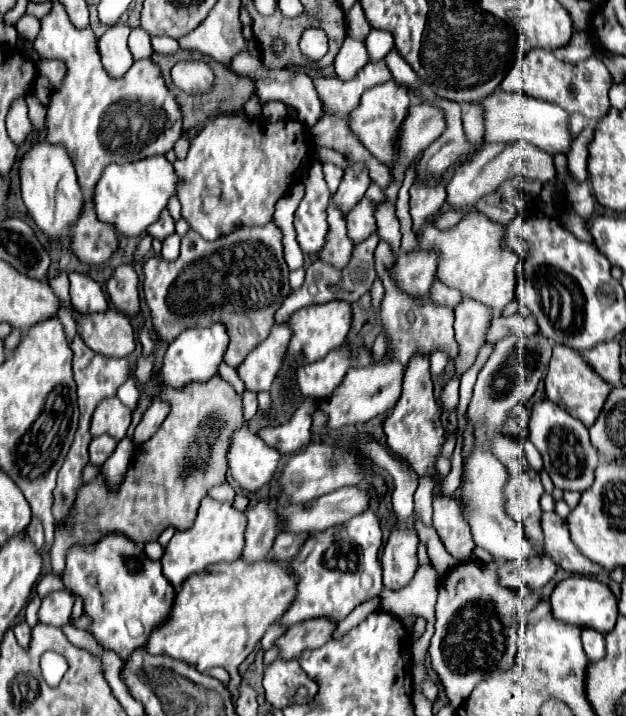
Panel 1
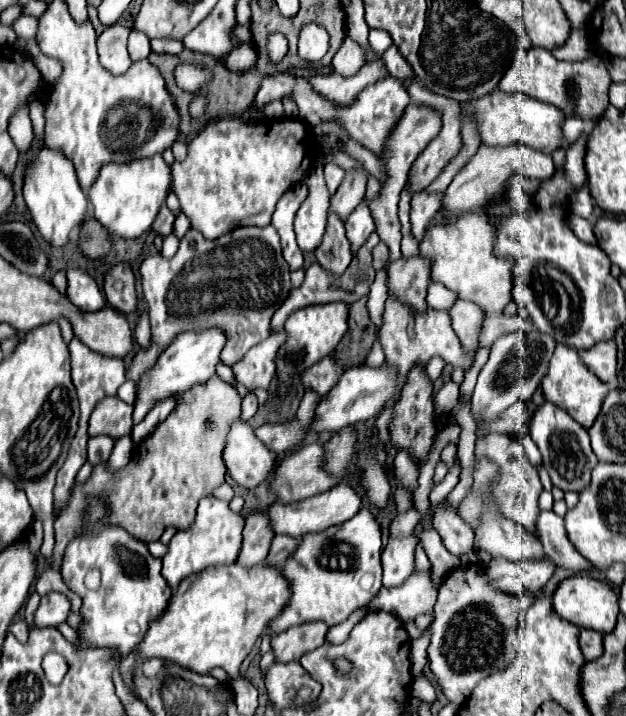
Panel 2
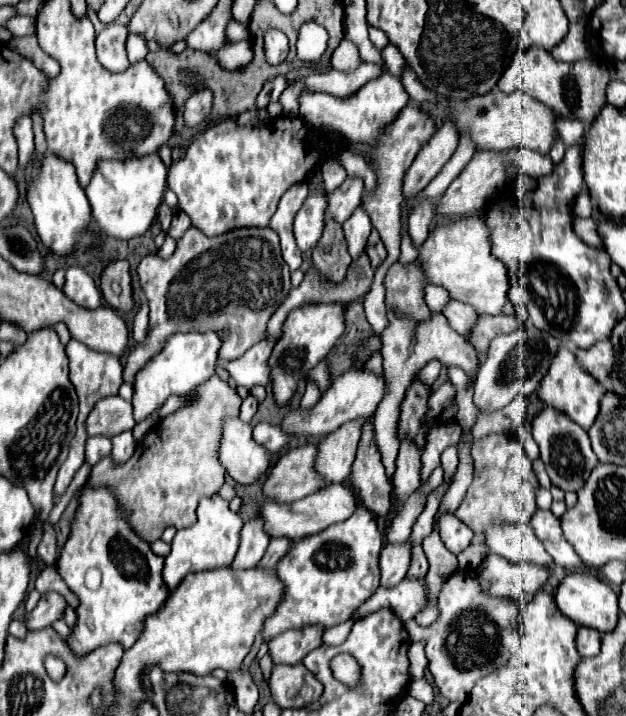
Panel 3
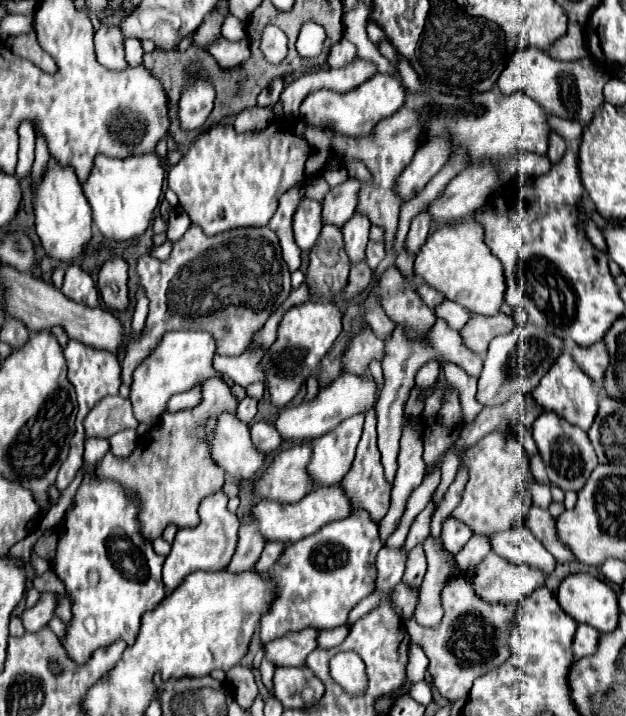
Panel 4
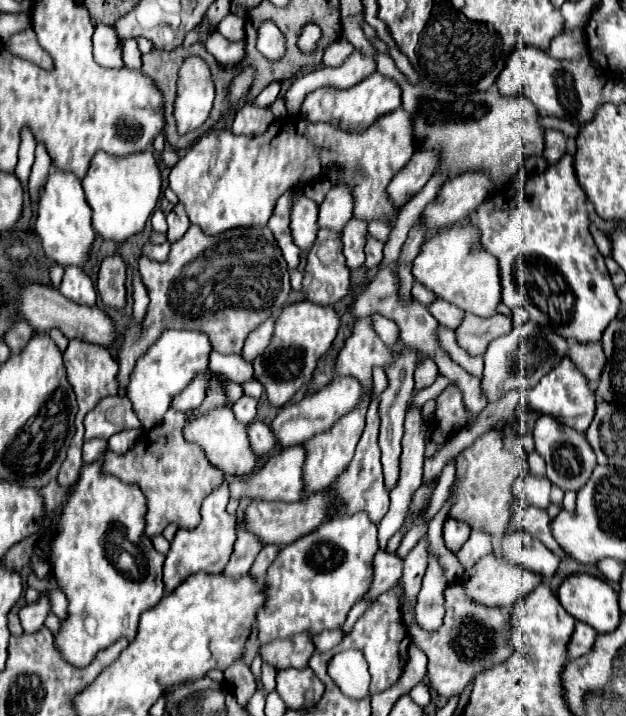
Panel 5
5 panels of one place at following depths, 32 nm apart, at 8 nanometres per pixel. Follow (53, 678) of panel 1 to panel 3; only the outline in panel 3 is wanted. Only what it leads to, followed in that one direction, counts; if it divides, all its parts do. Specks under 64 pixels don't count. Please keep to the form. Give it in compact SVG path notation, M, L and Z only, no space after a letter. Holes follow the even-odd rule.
M48 656L48 658L46 658L46 670L48 670L48 676L54 676L54 680L56 680L56 678L60 680L62 674L64 674L64 664L62 664L60 658Z

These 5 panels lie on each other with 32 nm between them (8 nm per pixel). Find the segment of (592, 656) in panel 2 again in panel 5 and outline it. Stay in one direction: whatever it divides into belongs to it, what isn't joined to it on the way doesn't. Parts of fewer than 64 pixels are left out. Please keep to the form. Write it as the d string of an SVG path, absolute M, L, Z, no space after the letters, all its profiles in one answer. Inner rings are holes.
M576 622L576 628L572 632L572 640L568 642L568 658L578 658L584 656L592 650L596 638L596 630L588 628L588 624Z

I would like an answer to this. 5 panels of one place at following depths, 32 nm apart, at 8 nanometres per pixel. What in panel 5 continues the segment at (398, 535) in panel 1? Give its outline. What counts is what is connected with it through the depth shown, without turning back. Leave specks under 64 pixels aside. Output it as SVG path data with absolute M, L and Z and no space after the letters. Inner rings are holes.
M380 550L374 556L374 578L372 578L372 588L368 590L368 596L364 600L376 600L382 592L392 588L400 578L402 578L402 560L396 554L388 554Z

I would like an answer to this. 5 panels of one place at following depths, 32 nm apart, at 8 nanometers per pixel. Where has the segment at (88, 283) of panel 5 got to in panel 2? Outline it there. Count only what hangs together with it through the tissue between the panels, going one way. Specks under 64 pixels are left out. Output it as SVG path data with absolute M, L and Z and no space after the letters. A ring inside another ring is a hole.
M70 268L66 272L66 278L68 278L66 296L80 310L94 312L94 310L100 310L100 308L106 306L106 300L104 300L102 290L98 288L98 284L84 270Z

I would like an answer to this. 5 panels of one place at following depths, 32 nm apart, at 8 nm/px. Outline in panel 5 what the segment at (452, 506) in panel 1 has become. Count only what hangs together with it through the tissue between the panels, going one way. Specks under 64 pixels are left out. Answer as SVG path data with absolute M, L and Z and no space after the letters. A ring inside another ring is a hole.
M448 518L444 522L444 542L446 542L448 550L458 552L462 548L462 544L468 540L468 536L470 536L470 526L464 524L462 520Z

